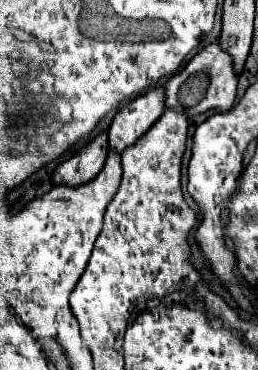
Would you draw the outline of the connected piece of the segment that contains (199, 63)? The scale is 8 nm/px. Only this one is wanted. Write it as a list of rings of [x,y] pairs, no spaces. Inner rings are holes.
[[[212,42],[208,44],[206,48],[202,48],[178,74],[174,74],[168,82],[166,82],[166,106],[168,108],[178,108],[178,110],[186,110],[190,116],[194,114],[200,114],[200,112],[206,112],[210,108],[216,108],[216,110],[230,110],[232,104],[234,104],[234,98],[236,98],[236,86],[238,86],[238,72],[234,70],[234,64],[230,60],[230,56],[220,48],[218,42]],[[198,70],[204,70],[206,74],[210,74],[210,86],[206,90],[206,96],[196,104],[196,106],[190,106],[190,108],[184,108],[182,102],[180,102],[180,88],[184,86],[184,82]]]

